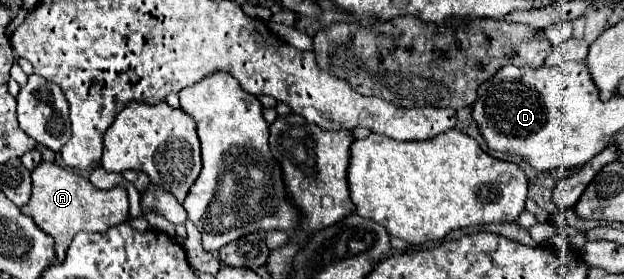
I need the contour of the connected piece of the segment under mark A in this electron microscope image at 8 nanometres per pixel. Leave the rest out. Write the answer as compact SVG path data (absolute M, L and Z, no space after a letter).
M42 161L32 171L32 197L28 205L20 209L24 215L30 215L42 231L54 237L56 257L54 263L64 261L66 251L72 243L72 237L80 231L90 233L106 233L106 229L126 221L128 217L128 195L124 187L114 187L110 191L96 189L86 177L76 175L56 163Z

